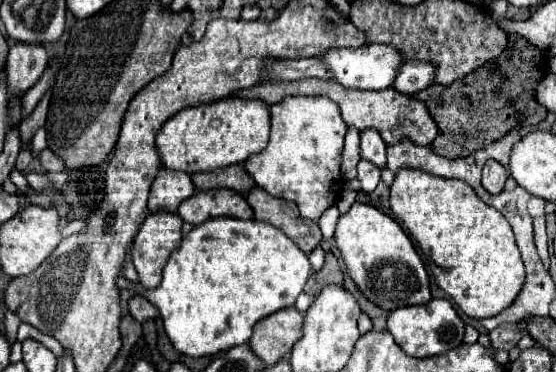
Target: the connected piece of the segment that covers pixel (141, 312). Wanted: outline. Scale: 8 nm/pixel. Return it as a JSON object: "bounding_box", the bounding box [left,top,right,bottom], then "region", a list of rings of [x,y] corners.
{"bounding_box":[129,294,159,322],"region":[[[139,294],[129,300],[129,310],[131,310],[131,316],[139,322],[147,322],[147,320],[153,320],[159,316],[159,310],[147,298],[143,298]]]}

